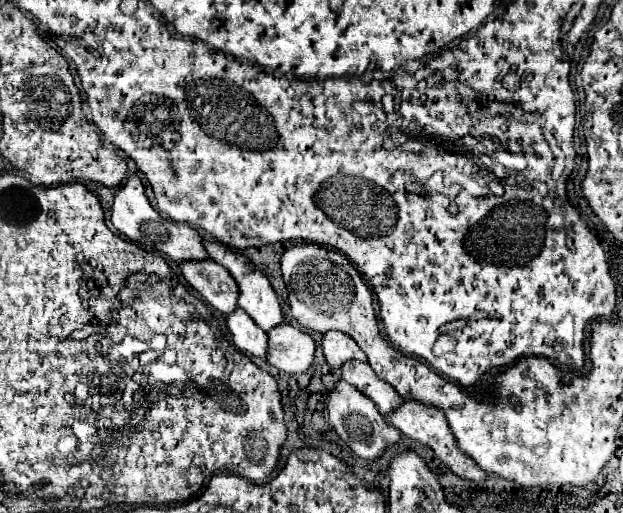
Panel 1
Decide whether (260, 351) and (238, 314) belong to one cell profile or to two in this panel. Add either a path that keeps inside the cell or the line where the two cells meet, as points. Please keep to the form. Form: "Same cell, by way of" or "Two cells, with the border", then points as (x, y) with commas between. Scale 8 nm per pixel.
Same cell, by way of (248, 343)

